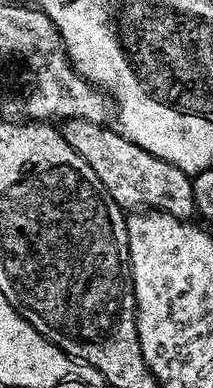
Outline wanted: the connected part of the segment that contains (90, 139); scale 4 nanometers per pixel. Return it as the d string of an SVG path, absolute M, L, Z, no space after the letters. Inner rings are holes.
M69 118L61 127L64 139L84 160L94 168L94 176L110 192L110 196L128 212L162 210L175 218L191 219L196 214L192 180L174 164L146 152L134 144L119 129L81 118Z

